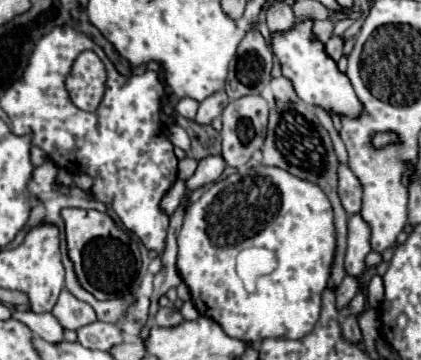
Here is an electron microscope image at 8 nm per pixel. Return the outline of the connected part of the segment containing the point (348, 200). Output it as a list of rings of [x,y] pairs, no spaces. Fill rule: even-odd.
[[[340,165],[338,175],[340,175],[338,195],[340,195],[342,207],[346,209],[348,215],[360,213],[360,209],[362,209],[362,185],[360,185],[358,177],[346,165]]]

